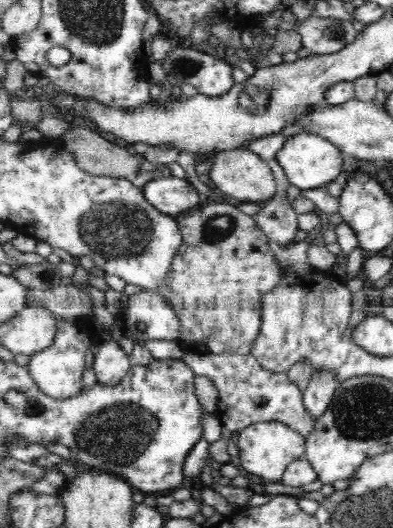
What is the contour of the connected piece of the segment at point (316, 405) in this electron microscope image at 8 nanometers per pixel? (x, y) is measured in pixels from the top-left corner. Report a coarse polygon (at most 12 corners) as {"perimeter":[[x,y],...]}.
{"perimeter":[[314,372],[303,405],[319,418],[331,405],[339,378]]}

